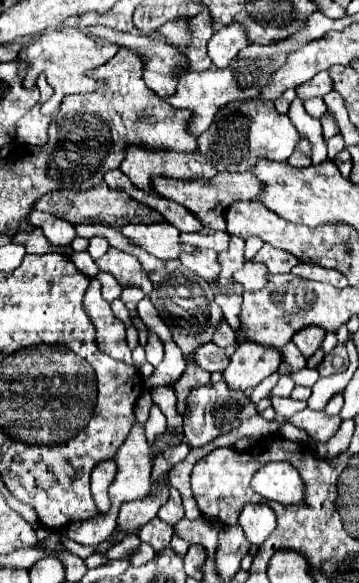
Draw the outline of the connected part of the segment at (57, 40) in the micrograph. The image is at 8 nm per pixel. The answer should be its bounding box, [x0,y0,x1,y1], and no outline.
[19,27,119,115]

